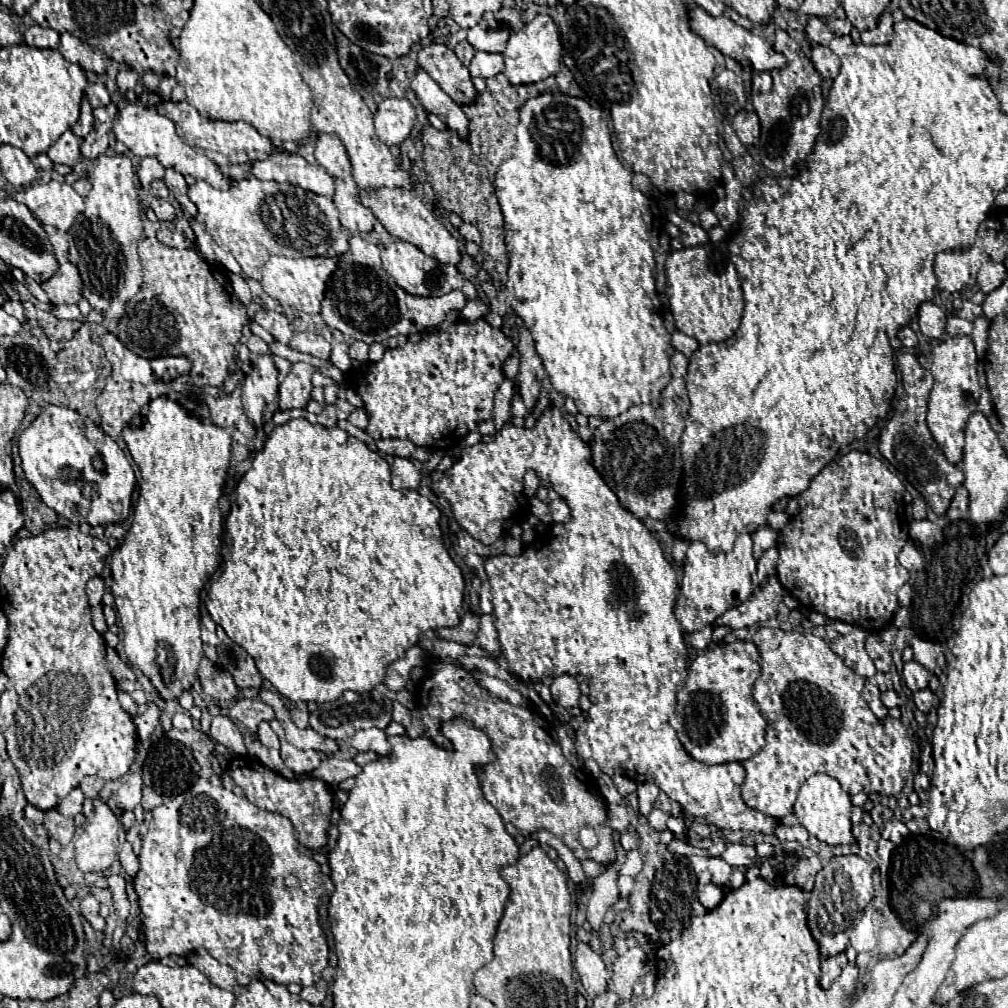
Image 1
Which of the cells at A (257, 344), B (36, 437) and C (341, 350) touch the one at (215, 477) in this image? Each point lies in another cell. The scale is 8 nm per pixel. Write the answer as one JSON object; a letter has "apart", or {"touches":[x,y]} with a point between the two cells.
{"A":"apart","B":{"touches":[131,507]},"C":"apart"}

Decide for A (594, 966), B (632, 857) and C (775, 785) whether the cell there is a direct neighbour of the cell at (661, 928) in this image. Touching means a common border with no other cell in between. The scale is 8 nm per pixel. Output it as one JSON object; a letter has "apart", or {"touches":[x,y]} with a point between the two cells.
{"A":"apart","B":{"touches":[641,860]},"C":"apart"}

